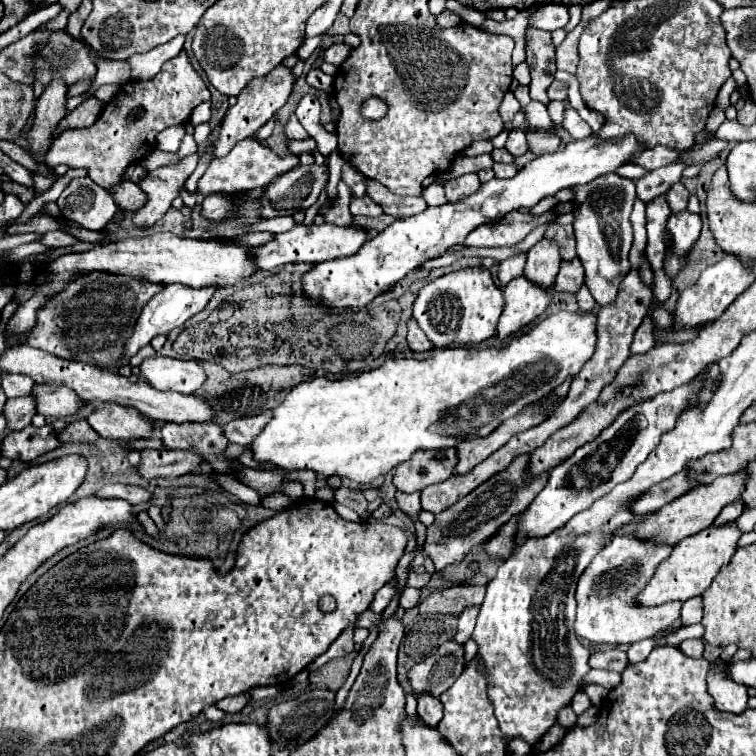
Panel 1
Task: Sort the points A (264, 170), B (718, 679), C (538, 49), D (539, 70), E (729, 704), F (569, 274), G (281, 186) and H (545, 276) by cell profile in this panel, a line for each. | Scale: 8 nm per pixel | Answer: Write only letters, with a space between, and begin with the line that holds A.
A
B E
C D
F
G
H

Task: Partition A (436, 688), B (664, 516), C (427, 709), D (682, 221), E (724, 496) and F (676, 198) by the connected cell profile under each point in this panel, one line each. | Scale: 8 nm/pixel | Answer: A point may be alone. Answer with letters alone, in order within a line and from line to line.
A
B E
C
D
F

